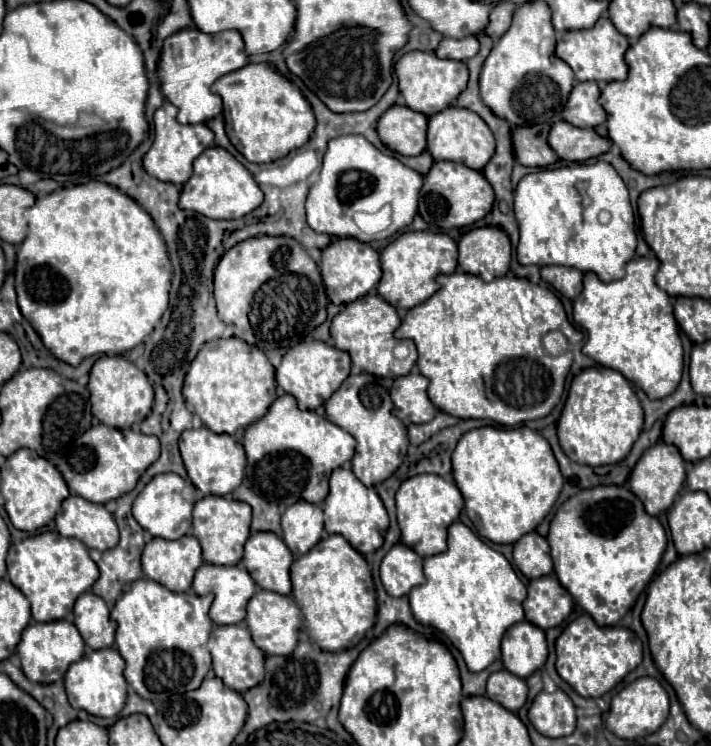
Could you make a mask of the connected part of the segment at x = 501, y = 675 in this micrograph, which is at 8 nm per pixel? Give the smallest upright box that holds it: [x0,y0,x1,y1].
[486,669,528,711]

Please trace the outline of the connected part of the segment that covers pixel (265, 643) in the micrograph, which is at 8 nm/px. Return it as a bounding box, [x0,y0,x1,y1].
[246,589,302,657]

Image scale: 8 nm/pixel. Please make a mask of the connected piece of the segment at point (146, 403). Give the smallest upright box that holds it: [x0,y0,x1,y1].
[88,357,154,429]

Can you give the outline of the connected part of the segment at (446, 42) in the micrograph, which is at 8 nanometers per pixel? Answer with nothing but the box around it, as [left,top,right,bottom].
[436,37,480,61]

